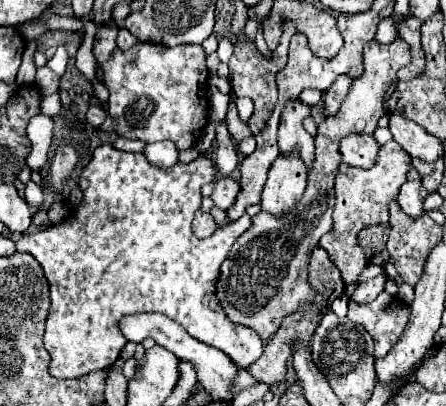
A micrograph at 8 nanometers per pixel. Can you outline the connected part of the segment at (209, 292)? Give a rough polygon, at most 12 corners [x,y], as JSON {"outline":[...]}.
{"outline":[[93,150],[49,282],[53,378],[113,366],[161,312],[241,370],[261,338],[213,286],[251,218],[191,232],[215,164]]}

